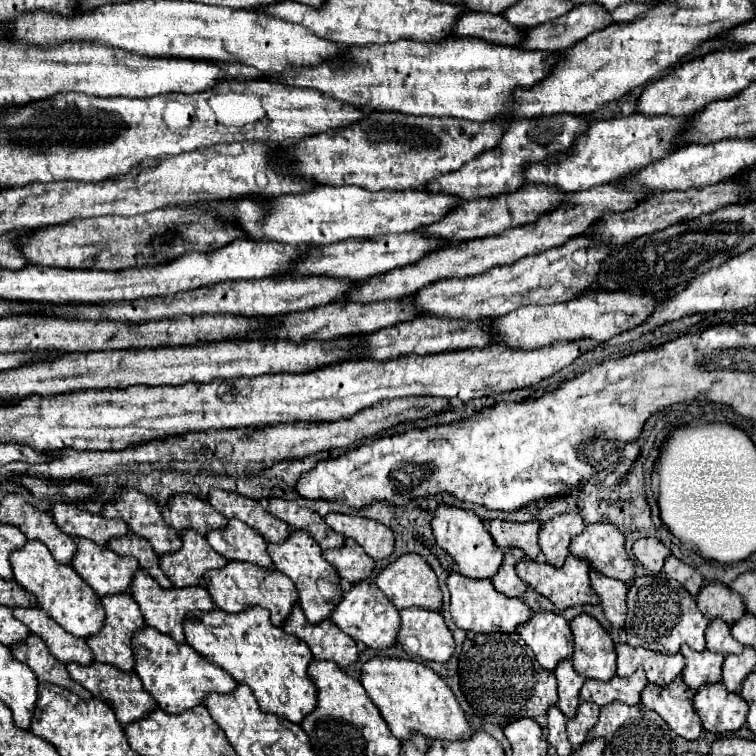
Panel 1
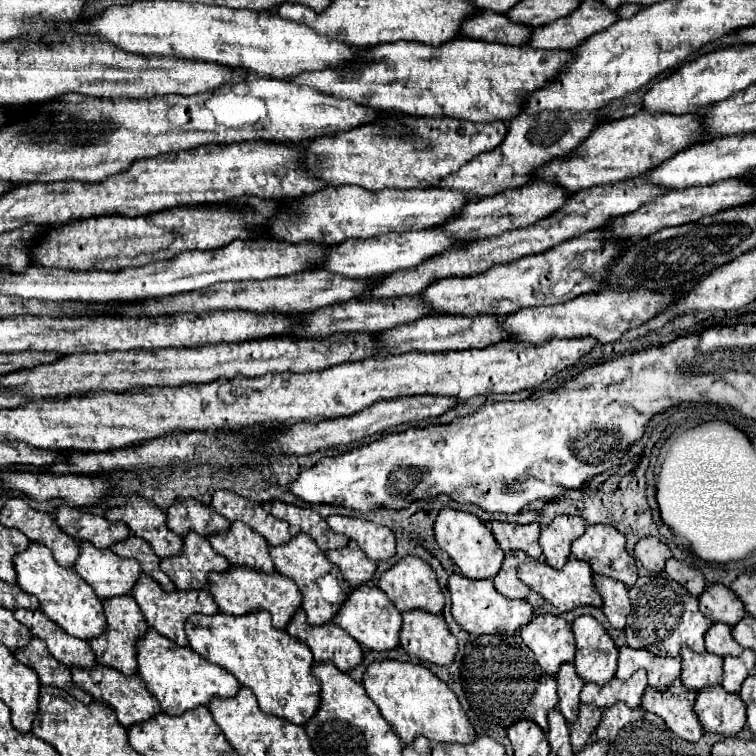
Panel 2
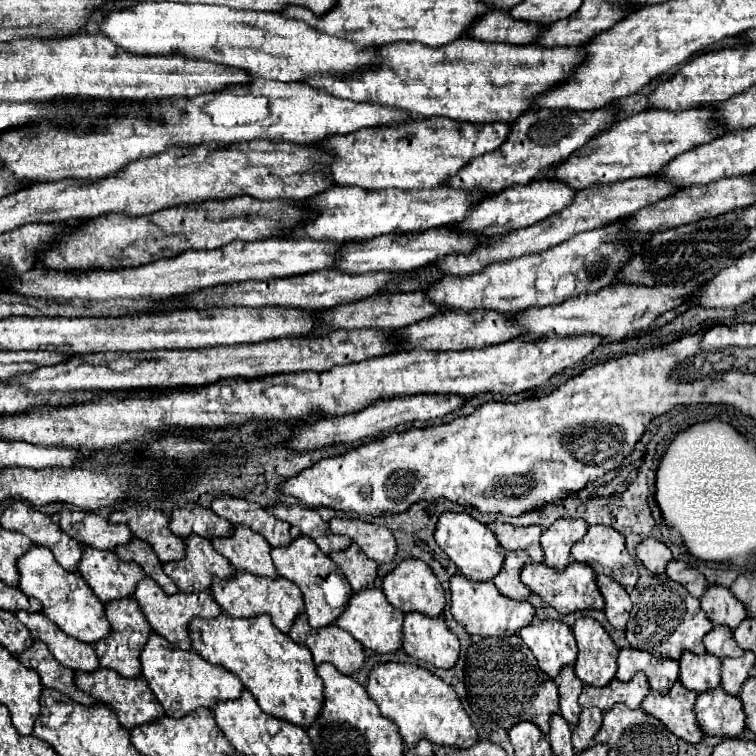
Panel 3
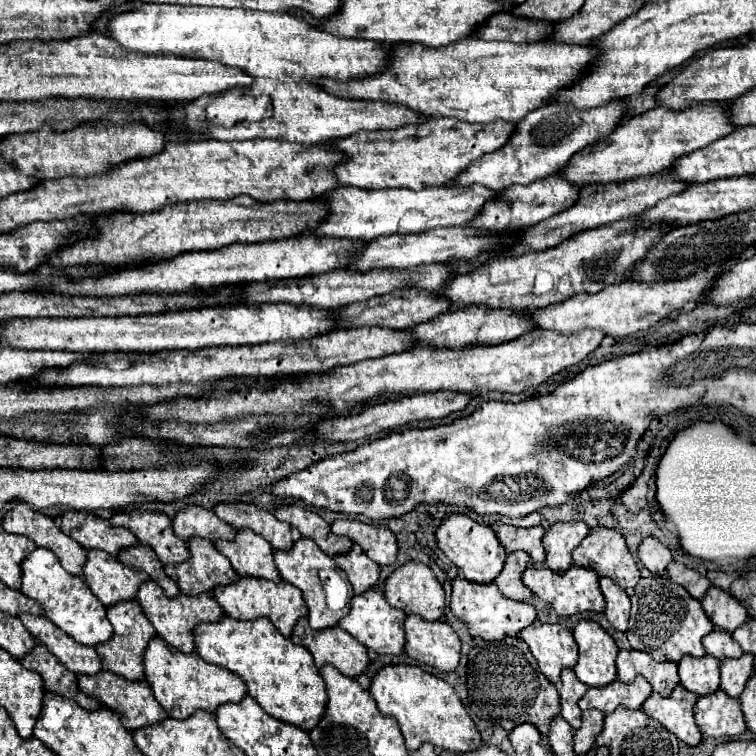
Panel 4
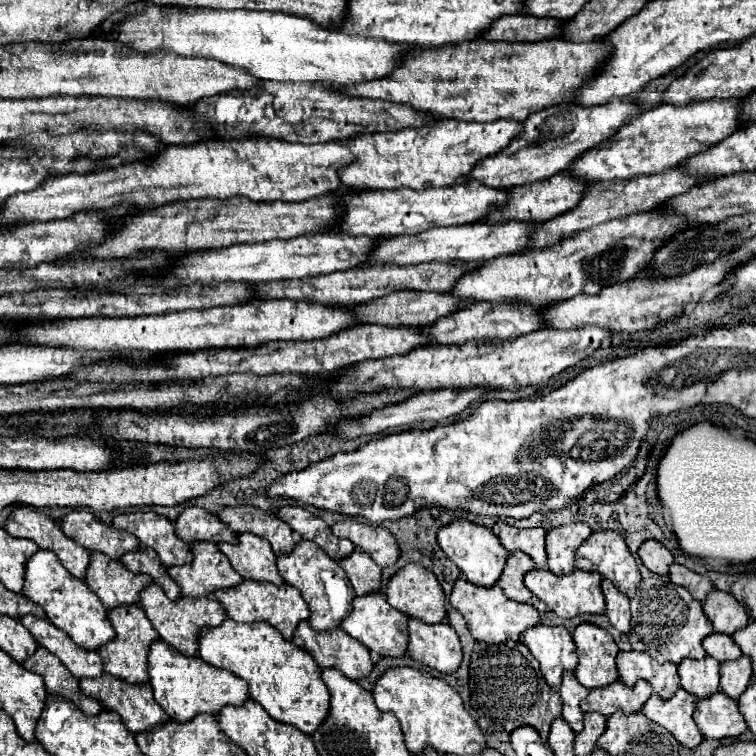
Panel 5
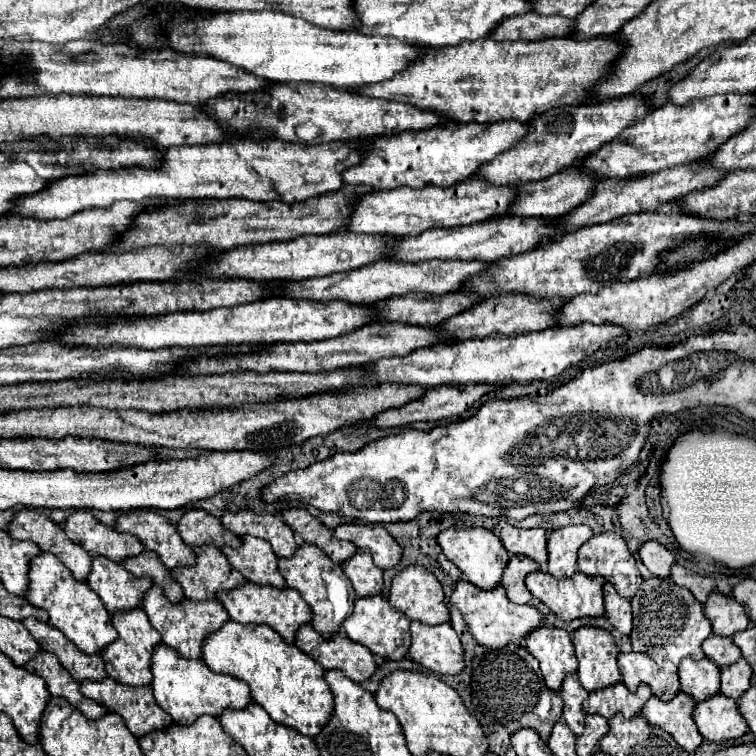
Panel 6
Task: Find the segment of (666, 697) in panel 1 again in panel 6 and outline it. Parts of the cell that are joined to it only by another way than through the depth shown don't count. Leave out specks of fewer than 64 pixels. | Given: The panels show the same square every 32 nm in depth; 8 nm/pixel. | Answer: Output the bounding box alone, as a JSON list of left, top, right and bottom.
[642,692,702,750]

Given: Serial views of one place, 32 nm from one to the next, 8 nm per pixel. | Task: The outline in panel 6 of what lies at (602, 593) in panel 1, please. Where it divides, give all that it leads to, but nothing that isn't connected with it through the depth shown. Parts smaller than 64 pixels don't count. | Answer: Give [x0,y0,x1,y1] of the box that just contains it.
[604,582,632,634]

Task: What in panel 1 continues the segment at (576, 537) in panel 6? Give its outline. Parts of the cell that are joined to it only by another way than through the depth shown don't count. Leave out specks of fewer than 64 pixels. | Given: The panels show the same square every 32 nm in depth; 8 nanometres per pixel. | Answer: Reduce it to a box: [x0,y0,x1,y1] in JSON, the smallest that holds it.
[540,514,584,566]

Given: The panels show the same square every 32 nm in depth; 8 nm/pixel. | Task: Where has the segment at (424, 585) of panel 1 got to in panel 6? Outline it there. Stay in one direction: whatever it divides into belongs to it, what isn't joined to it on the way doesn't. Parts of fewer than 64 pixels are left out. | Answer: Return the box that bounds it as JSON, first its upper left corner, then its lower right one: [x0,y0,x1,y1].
[388,566,448,626]

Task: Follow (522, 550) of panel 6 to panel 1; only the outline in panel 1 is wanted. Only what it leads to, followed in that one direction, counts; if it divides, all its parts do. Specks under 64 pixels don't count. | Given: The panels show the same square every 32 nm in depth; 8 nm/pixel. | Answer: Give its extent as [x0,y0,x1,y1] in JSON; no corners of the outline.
[488,520,540,560]

